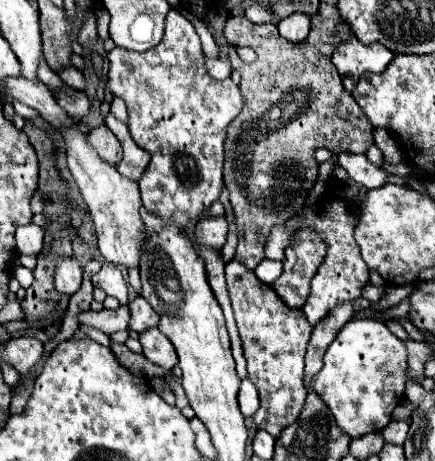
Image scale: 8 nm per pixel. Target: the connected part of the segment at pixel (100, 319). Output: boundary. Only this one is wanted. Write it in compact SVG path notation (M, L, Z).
M119 306L117 310L103 308L101 312L89 310L89 312L83 312L79 316L81 324L93 326L93 328L105 332L107 336L111 336L117 330L127 330L129 328L129 320L131 320L131 312L129 312L127 306Z

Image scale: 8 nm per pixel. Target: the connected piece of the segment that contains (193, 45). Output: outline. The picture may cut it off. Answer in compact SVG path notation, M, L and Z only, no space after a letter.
M171 8L161 44L147 52L131 52L125 48L113 48L109 52L109 88L127 104L131 138L139 148L151 154L151 162L139 180L143 206L165 222L179 224L205 260L207 280L225 314L237 374L243 380L247 378L247 370L231 310L225 262L221 260L221 251L199 246L194 235L195 218L217 202L223 190L223 142L229 122L243 108L239 86L231 78L215 80L209 76L199 34L181 12Z

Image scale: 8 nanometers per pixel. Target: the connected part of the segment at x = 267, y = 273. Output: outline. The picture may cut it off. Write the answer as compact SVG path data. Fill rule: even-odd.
M263 260L257 268L255 268L255 276L259 280L263 280L265 284L271 284L273 280L277 280L283 274L283 262L277 260Z

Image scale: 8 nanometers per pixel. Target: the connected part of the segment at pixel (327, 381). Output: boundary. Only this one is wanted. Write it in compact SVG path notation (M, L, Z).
M351 318L327 348L323 368L313 376L313 390L323 398L337 426L351 438L381 432L391 422L391 412L403 402L407 352L383 322Z

